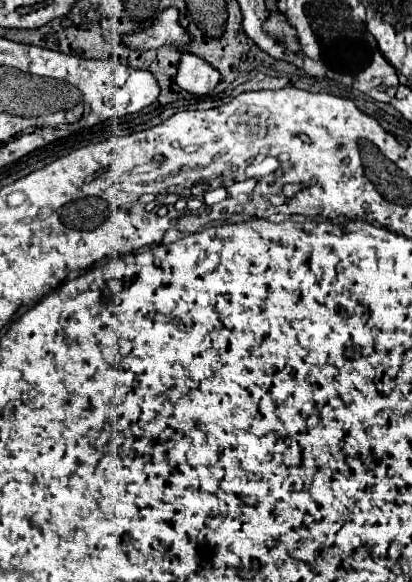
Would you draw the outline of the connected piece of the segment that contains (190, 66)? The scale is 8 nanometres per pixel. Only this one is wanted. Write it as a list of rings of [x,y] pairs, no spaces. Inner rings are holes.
[[[185,53],[181,57],[181,63],[179,63],[179,71],[177,71],[177,85],[193,95],[207,95],[217,83],[219,83],[221,75],[217,69],[209,67],[207,61],[191,55],[191,53]]]

